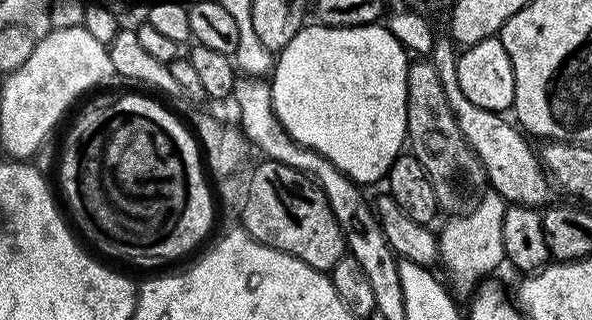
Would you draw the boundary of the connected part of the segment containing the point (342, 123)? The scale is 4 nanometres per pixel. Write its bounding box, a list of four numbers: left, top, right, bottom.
[269,23,409,187]

